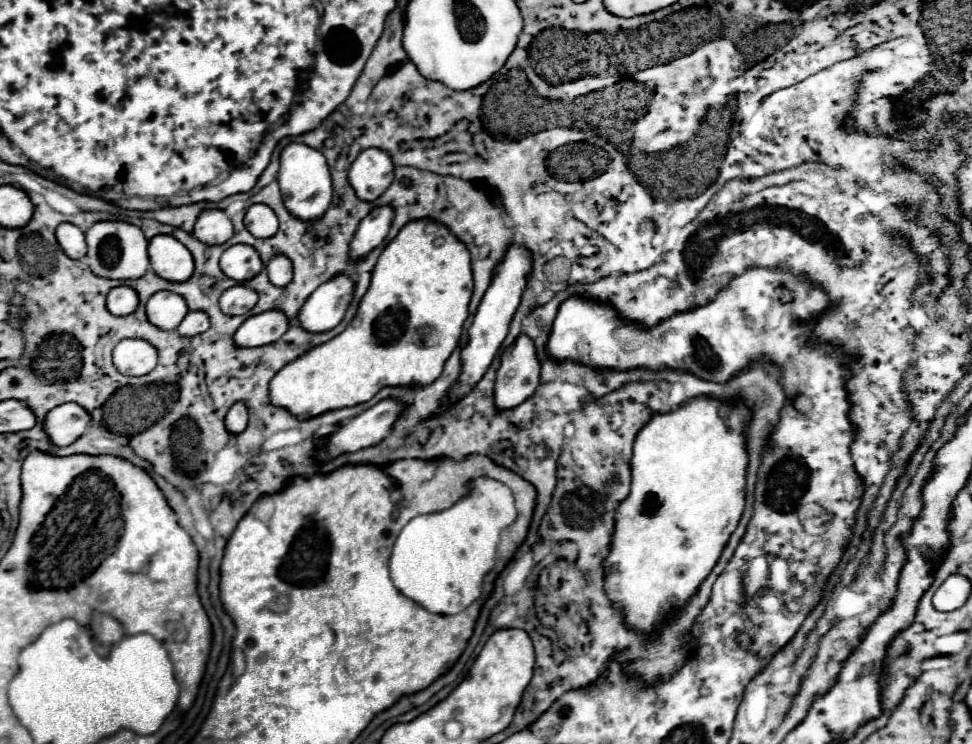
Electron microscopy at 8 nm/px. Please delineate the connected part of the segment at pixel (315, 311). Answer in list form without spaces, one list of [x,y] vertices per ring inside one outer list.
[[[333,277],[321,285],[297,313],[299,325],[307,333],[325,333],[333,329],[345,315],[345,309],[351,301],[353,281],[349,277]]]

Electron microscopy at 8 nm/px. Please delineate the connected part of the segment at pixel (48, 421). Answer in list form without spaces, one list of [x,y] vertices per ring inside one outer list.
[[[65,403],[51,409],[43,423],[43,431],[47,433],[49,441],[57,447],[71,445],[85,433],[87,427],[89,427],[89,413],[85,413],[85,409],[73,403]]]

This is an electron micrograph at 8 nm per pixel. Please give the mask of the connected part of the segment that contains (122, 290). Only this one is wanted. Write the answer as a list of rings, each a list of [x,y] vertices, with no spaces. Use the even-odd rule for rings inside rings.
[[[127,285],[111,289],[107,295],[107,309],[117,317],[133,313],[133,309],[137,309],[137,293]]]

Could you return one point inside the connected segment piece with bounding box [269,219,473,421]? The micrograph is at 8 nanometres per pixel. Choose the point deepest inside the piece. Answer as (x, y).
(409, 322)

